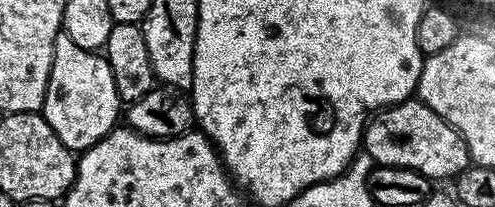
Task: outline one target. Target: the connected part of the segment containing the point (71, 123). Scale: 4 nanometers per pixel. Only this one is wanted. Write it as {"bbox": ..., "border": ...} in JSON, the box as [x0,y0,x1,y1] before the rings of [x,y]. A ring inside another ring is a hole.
{"bbox":[40,32,120,153],"border":[[[59,32],[54,43],[50,81],[40,113],[48,126],[52,126],[56,138],[60,138],[60,142],[64,142],[71,152],[83,153],[114,131],[120,120],[118,107],[120,101],[116,82],[105,55],[84,50],[84,46],[76,46],[66,32]]]}

